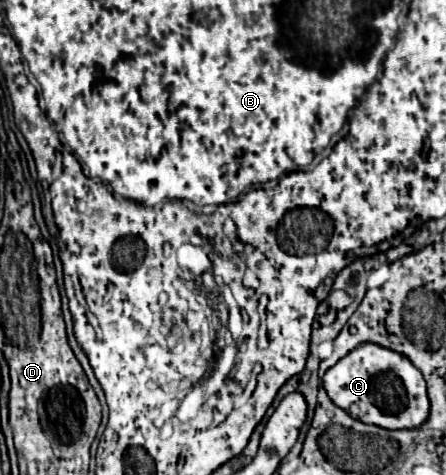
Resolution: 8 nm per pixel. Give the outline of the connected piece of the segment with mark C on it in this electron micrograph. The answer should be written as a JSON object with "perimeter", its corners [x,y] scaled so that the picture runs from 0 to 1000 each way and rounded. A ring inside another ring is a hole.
{"perimeter":[[[805,726],[724,794],[742,844],[787,878],[859,903],[939,903],[962,878],[962,836],[944,781],[886,739],[850,726]]]}

